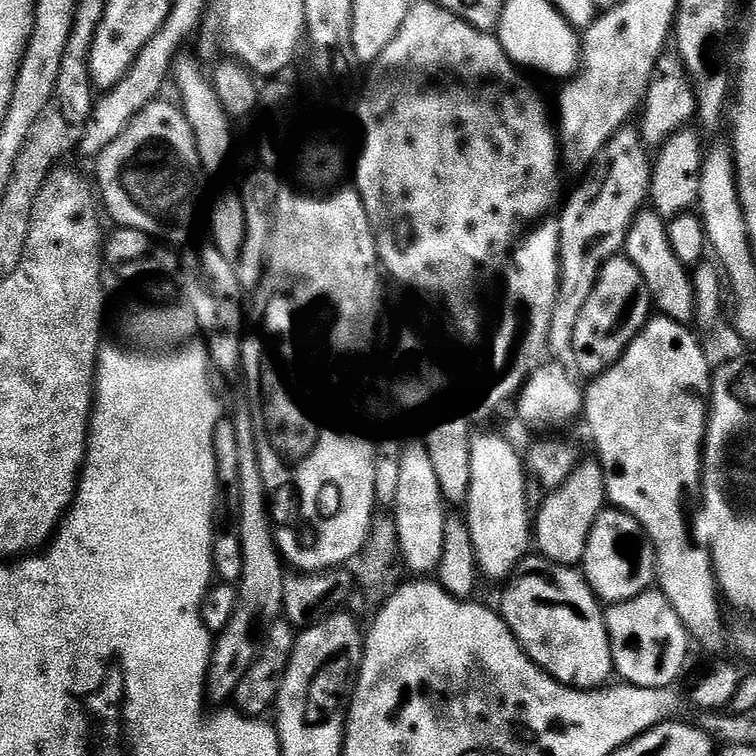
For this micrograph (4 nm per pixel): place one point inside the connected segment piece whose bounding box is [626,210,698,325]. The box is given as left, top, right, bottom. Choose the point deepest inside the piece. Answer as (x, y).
(649, 247)

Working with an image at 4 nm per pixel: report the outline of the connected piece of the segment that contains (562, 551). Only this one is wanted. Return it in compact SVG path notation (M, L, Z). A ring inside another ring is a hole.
M582 462L572 472L571 478L559 489L557 494L549 495L544 509L538 512L538 527L535 529L535 541L538 552L549 560L549 565L572 568L584 563L590 536L598 518L606 511L609 503L608 491L604 485L604 470L599 463Z

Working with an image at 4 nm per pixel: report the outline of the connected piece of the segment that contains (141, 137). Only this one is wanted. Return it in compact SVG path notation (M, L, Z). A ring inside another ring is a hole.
M164 99L146 105L122 138L102 150L95 161L94 180L103 211L107 215L109 212L119 227L146 232L176 245L186 243L196 228L206 173L200 164L196 135L183 108Z

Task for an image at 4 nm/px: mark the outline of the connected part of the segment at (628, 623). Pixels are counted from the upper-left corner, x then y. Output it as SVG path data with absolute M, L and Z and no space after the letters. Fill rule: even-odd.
M656 590L637 600L614 604L607 609L608 633L612 638L612 660L621 681L639 688L672 688L688 664L690 637L682 618L674 614L670 602Z

